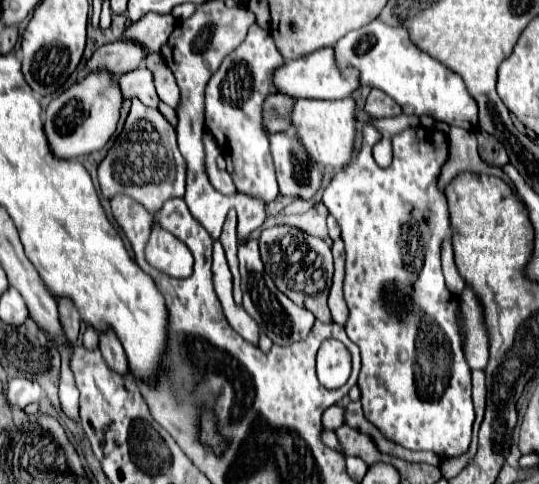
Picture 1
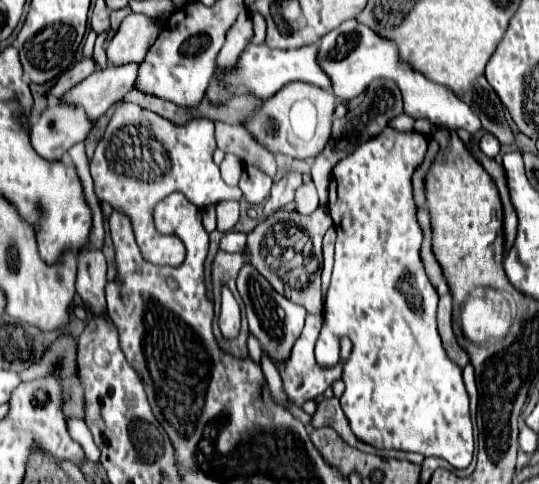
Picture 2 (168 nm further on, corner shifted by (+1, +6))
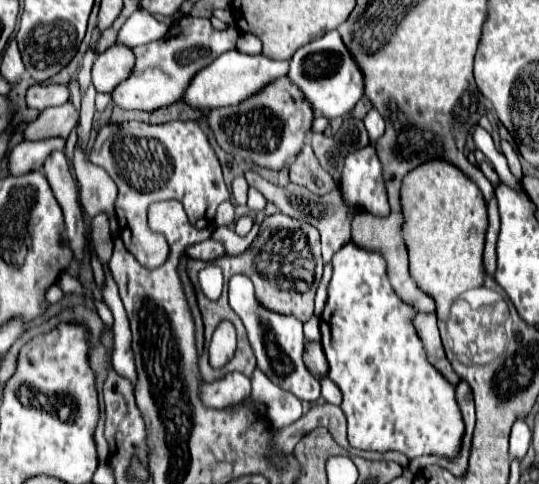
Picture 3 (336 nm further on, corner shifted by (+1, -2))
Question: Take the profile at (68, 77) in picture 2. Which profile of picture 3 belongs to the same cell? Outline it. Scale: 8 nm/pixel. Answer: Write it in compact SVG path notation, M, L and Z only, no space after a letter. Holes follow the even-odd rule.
M34 84L26 92L26 104L30 108L44 110L48 106L60 106L68 102L68 86L64 84Z

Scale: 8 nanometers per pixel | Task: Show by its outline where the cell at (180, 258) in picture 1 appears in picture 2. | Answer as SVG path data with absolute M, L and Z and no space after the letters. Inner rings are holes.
M122 102L122 106L116 108L116 112L106 128L104 138L96 146L94 158L90 162L90 172L94 178L96 196L104 198L104 202L108 202L110 206L114 206L130 216L134 234L136 234L136 242L140 246L144 260L158 264L158 266L182 266L182 262L186 258L186 248L184 248L182 240L178 240L174 236L158 234L154 230L154 216L152 216L154 206L158 202L162 202L166 196L170 196L172 192L182 192L198 208L206 208L210 204L218 204L224 200L240 200L242 198L240 188L228 186L222 180L218 166L212 162L214 150L216 150L214 122L210 118L192 118L188 124L176 126L176 124L168 122L166 118L162 118L154 112L148 112L136 104Z

